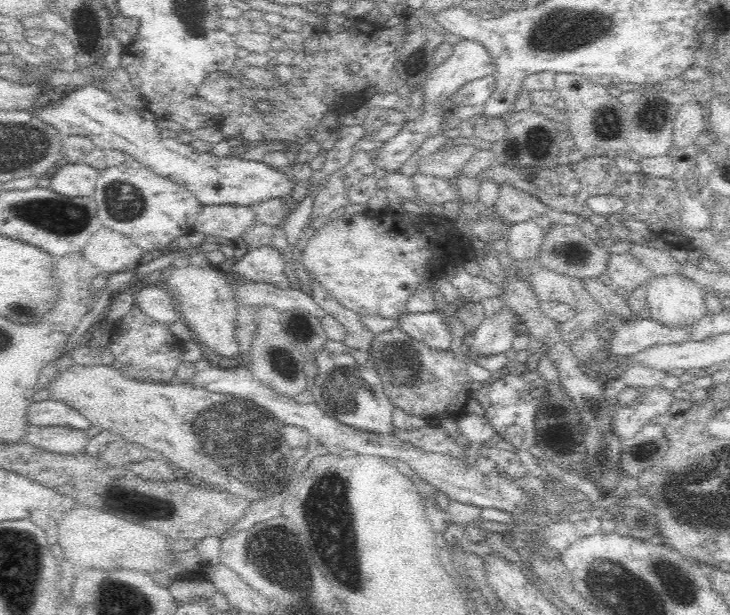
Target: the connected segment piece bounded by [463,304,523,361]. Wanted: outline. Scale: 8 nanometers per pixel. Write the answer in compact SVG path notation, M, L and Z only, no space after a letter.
M507 304L503 305L493 315L486 316L474 336L466 341L463 350L474 361L480 356L506 354L512 350L521 326L523 324L517 312Z

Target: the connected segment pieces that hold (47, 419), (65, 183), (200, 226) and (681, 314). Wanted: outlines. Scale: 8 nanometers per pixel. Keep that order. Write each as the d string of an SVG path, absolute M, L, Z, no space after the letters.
M44 400L33 403L28 408L27 423L36 426L70 428L72 430L88 431L92 423L80 412L67 406L64 402Z
M62 163L50 176L50 188L64 196L93 196L101 170L85 163Z
M214 204L203 206L194 230L206 236L240 241L248 228L256 223L251 206L244 204Z
M664 274L651 277L647 284L645 302L652 312L652 319L666 325L689 325L704 316L706 290L682 274Z

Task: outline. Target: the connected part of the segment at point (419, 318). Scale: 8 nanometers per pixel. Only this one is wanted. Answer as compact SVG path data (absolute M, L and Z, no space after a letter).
M439 311L404 312L396 318L396 322L400 330L410 338L431 345L434 350L449 350L449 321Z

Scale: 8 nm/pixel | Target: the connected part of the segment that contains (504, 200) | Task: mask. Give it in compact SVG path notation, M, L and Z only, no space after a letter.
M508 184L499 185L498 198L494 206L496 213L502 216L506 223L512 225L548 212L538 198Z

